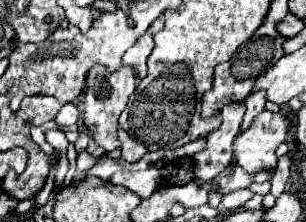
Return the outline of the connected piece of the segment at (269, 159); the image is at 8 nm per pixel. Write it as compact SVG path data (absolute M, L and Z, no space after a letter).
M268 110L260 112L250 130L242 132L234 140L234 156L238 166L242 166L248 174L256 174L262 170L276 170L276 154L274 150L286 140L288 122L282 114L272 114Z

